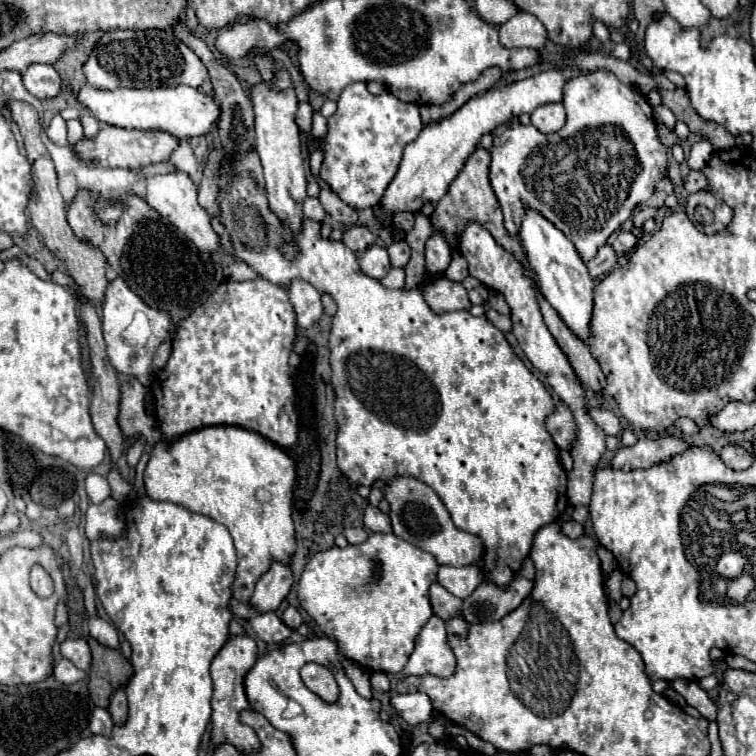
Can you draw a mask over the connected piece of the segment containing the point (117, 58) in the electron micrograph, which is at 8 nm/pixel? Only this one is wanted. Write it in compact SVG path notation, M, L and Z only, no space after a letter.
M149 29L149 31L107 31L95 43L91 55L83 63L83 75L91 87L173 87L185 83L199 87L209 79L201 59L173 33Z

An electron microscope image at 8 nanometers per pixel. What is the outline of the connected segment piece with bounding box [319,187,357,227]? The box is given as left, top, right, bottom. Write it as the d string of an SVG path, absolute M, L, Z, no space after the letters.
M329 187L321 189L319 201L323 205L323 209L343 227L353 227L357 223L357 211L353 211L347 203L343 203Z

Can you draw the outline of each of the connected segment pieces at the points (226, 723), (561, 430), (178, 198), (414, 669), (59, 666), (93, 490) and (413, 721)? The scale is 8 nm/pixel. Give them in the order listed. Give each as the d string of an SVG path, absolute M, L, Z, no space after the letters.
M233 635L227 639L227 643L221 647L221 651L215 655L211 663L211 677L213 677L213 745L219 745L221 741L233 743L241 753L253 751L259 747L259 739L253 733L251 727L245 727L239 723L239 711L249 707L249 701L245 697L243 677L245 673L255 665L257 661L257 643L251 635Z
M561 401L557 403L555 413L549 415L547 429L553 435L553 441L557 443L557 447L571 453L571 449L577 441L577 425L575 425L575 419L573 419L571 411Z
M167 173L149 177L145 199L161 217L171 221L171 225L175 225L185 237L189 237L199 251L213 255L221 249L221 239L211 225L211 215L197 203L197 187L187 173Z
M431 617L421 629L415 649L403 669L403 675L439 675L449 677L455 669L455 655L447 645L447 635L465 635L467 623L463 619L451 619L443 623L439 617Z
M61 659L61 661L55 663L55 667L53 667L53 677L55 677L55 681L59 681L59 683L71 685L71 683L77 683L79 679L85 679L87 673L81 671L79 667L75 667L73 663L69 663L69 659Z
M95 473L87 475L87 479L85 479L85 491L87 491L91 503L103 503L105 499L111 497L111 489L109 489L107 479L101 477L101 475L95 475Z
M411 693L411 695L395 695L391 699L391 705L395 711L409 723L409 725L419 725L431 719L433 707L431 701L425 693Z

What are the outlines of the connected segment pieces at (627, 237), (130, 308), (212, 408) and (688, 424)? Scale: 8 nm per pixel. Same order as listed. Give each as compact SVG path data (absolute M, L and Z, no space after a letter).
M617 233L617 235L611 239L611 245L613 245L619 253L629 251L635 243L637 243L637 237L635 237L633 233Z
M117 277L113 283L109 283L105 301L103 301L103 335L107 343L107 355L111 365L125 375L137 377L141 383L149 385L153 379L151 359L163 339L171 337L171 319L165 315L165 311L149 309L129 287L121 277Z
M223 281L207 301L185 317L171 339L173 351L165 369L151 383L155 398L156 424L163 437L175 439L207 425L237 425L267 437L279 447L293 447L297 441L295 389L289 373L289 355L295 339L295 315L285 289L265 281Z
M684 417L677 420L674 426L679 429L684 435L692 435L699 431L699 427L691 419Z

